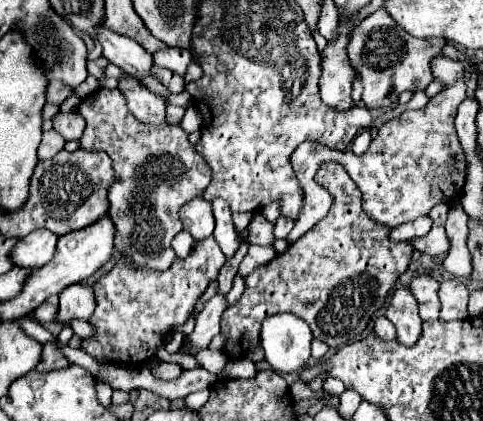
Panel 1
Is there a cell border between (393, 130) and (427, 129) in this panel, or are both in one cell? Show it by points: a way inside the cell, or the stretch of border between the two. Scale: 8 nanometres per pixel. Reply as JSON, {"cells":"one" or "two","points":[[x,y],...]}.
{"cells":"one","points":[[410,128]]}

